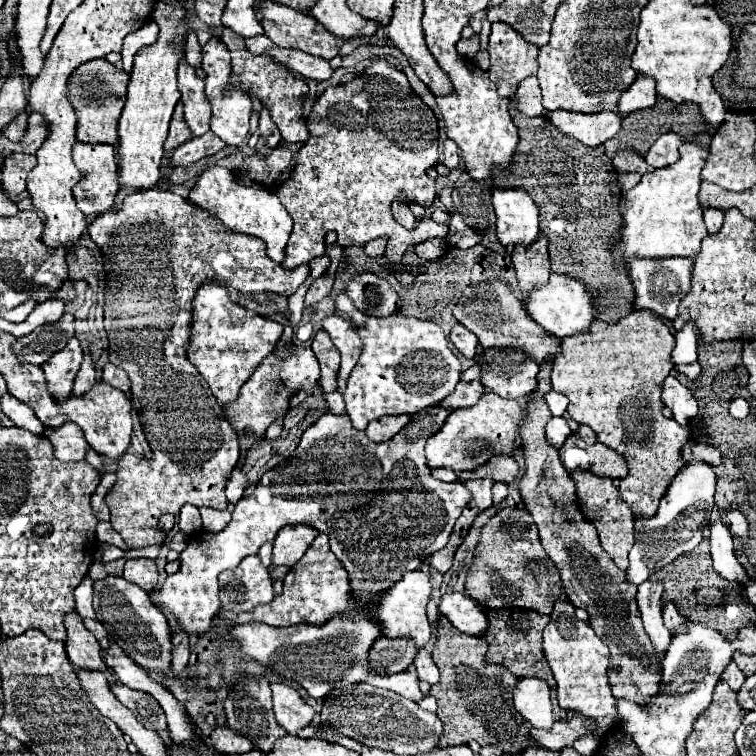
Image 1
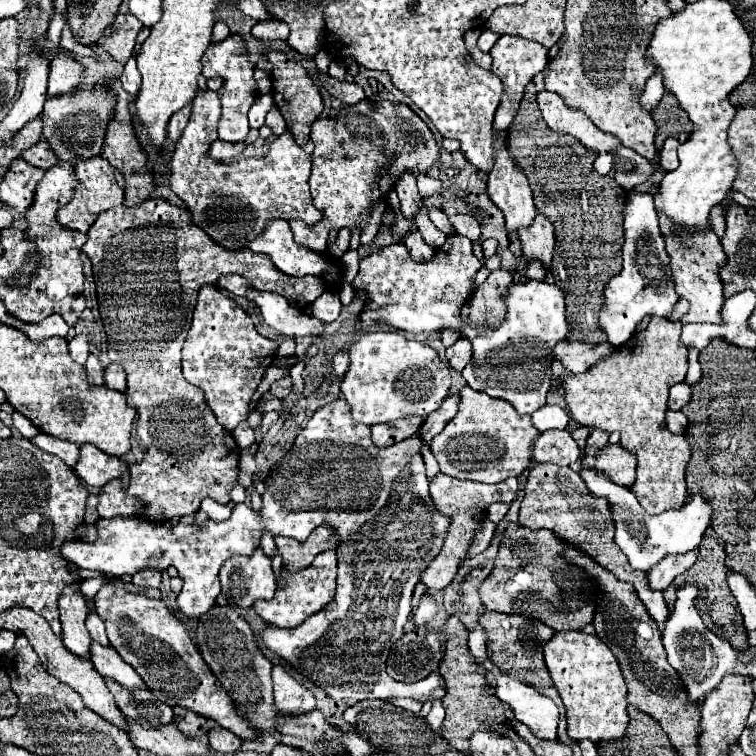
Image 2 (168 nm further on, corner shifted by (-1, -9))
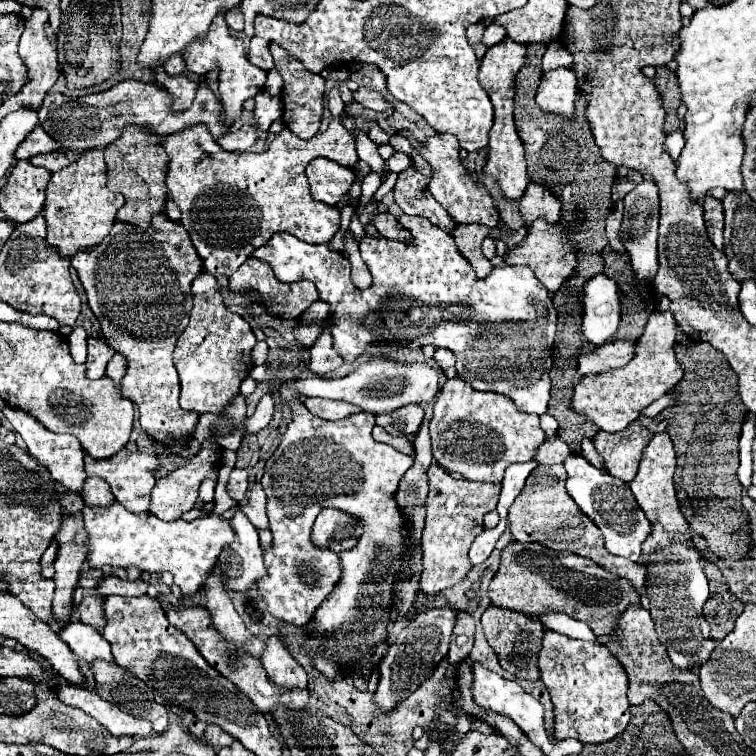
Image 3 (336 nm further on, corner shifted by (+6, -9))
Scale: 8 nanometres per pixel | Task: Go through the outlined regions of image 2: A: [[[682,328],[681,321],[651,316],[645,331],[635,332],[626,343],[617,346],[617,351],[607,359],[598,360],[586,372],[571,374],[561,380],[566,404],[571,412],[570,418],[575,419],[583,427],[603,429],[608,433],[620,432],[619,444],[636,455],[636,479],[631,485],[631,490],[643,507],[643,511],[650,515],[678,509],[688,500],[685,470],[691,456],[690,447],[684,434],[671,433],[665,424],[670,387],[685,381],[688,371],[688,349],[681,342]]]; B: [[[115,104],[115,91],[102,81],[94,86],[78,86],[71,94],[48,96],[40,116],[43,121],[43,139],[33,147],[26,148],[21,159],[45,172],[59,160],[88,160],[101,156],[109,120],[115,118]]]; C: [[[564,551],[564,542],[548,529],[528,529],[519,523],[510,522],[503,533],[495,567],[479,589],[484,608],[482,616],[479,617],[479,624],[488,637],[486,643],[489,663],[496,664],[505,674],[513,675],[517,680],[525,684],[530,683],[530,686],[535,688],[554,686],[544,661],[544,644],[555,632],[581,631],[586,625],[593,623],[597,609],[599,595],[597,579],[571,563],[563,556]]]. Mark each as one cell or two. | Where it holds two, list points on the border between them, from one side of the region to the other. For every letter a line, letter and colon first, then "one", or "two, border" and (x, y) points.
A: one
B: two, border (44, 137), (50, 148), (59, 159)
C: two, border (484, 610), (518, 613), (526, 617), (535, 618), (547, 624), (554, 632)

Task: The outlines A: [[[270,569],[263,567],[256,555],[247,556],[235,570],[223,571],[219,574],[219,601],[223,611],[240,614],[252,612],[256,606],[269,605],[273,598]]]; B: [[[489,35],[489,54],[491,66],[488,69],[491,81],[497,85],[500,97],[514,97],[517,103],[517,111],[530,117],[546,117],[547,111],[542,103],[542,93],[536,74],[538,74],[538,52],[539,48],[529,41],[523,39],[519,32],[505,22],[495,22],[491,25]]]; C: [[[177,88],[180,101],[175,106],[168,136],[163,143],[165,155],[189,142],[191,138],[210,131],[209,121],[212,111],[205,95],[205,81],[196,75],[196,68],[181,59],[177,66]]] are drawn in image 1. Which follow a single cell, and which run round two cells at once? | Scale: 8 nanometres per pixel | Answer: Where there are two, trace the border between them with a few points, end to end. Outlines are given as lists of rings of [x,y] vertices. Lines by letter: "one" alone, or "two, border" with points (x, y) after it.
A: one
B: two, border (535, 75), (528, 75), (517, 86), (513, 94), (514, 96)
C: two, border (181, 100), (183, 118), (193, 137)

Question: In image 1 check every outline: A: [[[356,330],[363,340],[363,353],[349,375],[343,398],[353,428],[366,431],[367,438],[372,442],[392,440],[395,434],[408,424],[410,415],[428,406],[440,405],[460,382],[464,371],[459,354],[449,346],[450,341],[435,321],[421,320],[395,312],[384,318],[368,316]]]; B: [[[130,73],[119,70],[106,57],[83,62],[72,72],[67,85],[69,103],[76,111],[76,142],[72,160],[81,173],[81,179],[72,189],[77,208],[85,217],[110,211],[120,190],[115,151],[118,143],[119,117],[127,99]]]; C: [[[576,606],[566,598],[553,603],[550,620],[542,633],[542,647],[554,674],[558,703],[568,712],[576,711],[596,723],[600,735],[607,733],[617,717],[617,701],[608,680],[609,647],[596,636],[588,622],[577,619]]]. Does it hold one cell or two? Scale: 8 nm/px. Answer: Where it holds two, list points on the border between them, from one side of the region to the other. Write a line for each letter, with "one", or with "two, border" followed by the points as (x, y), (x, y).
A: two, border (409, 415), (400, 414), (378, 417), (373, 419), (365, 430)
B: two, border (76, 141), (110, 143), (113, 146)
C: one

